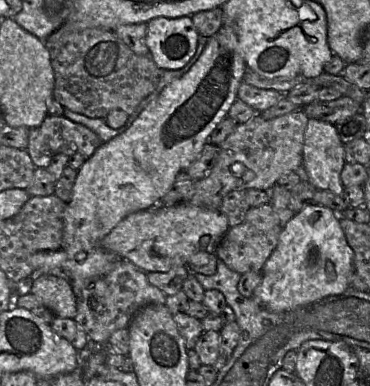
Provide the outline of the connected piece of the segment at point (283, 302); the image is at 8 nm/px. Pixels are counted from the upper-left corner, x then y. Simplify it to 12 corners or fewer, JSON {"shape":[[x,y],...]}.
{"shape":[[330,208],[295,214],[251,298],[281,313],[345,292],[354,252]]}

